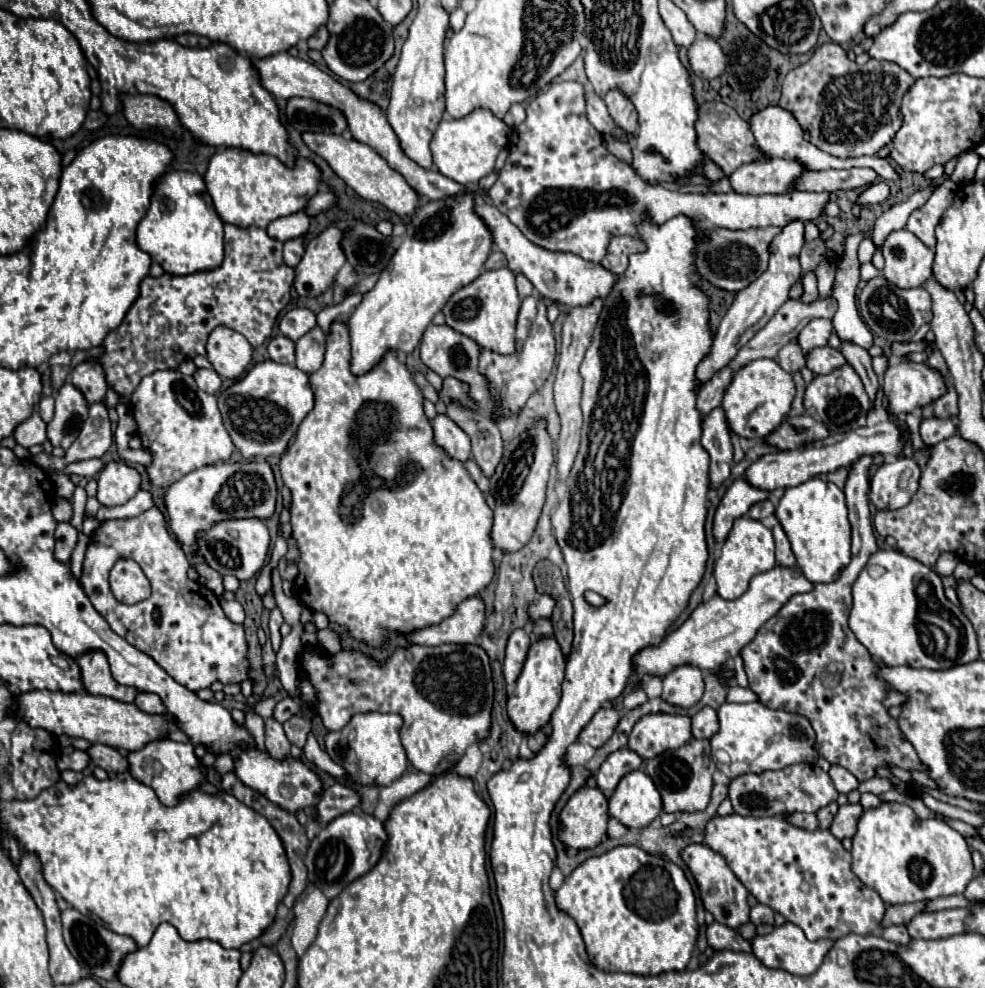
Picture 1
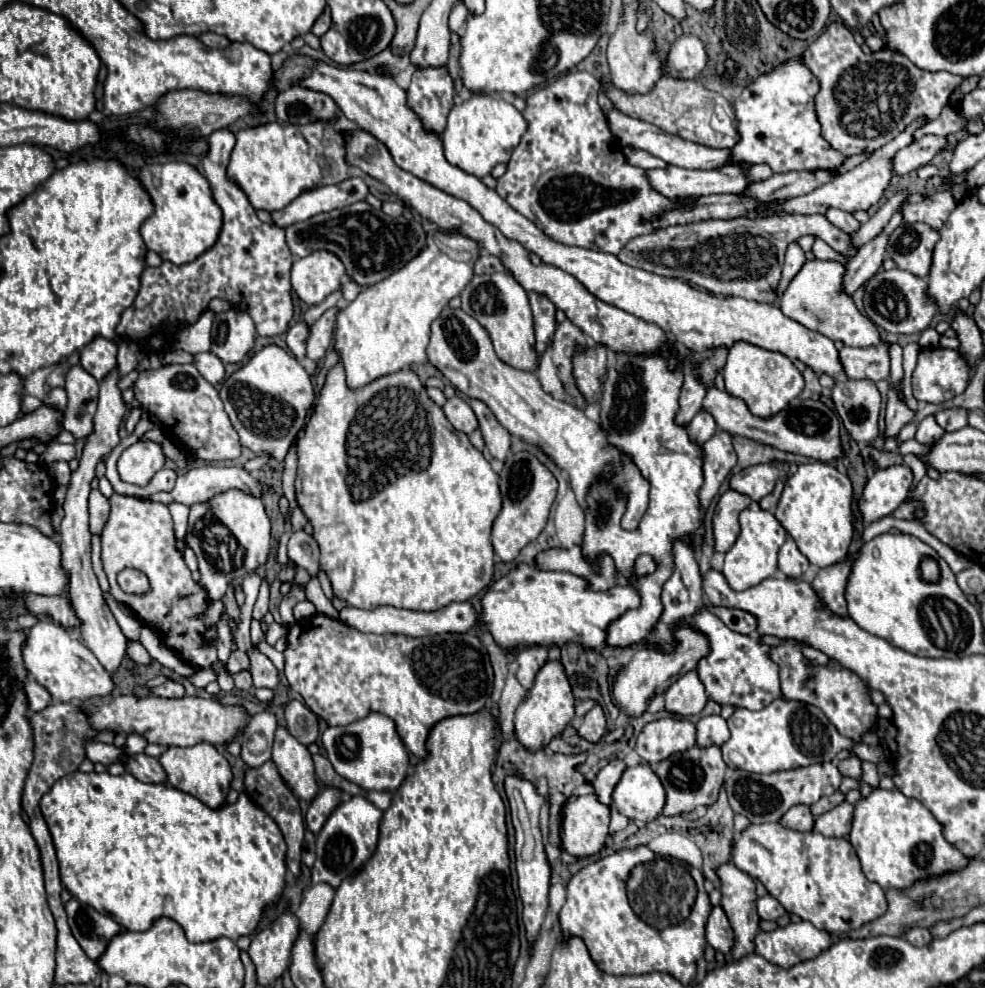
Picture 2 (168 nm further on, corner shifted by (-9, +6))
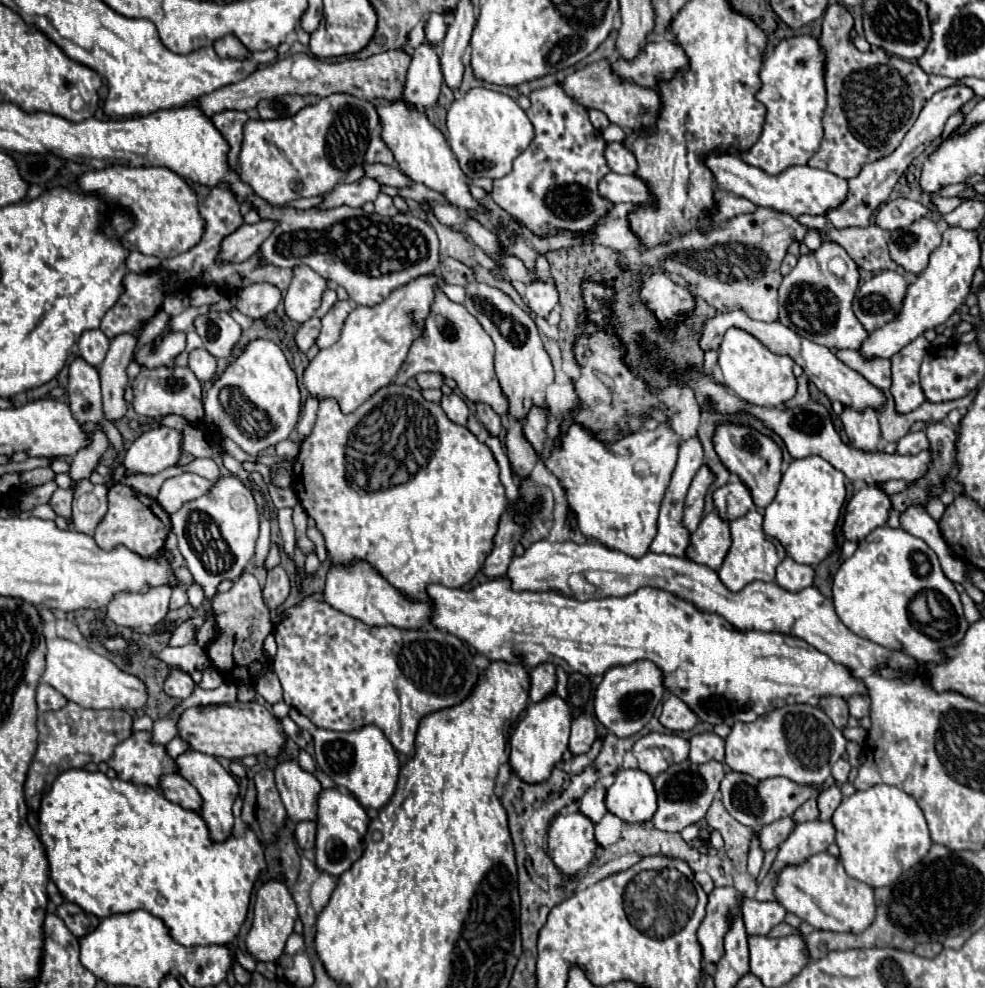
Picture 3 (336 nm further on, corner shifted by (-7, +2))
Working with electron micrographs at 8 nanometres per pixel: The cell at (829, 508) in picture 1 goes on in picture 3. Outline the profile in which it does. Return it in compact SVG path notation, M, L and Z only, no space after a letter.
M817 455L795 459L783 473L777 497L765 509L763 531L779 539L785 551L797 563L819 565L837 549L835 527L845 503L845 495L845 475L839 473L833 465Z

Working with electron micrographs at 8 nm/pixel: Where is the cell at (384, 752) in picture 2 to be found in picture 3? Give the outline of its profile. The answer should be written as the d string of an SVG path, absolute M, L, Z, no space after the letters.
M365 725L361 729L339 733L329 729L309 727L315 741L315 759L319 767L333 779L337 785L347 787L363 807L381 809L393 795L397 775L399 775L399 759L393 745L387 741L383 731L375 725Z

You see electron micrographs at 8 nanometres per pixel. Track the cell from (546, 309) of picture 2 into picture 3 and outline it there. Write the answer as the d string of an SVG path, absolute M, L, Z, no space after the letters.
M535 281L531 285L527 285L527 305L529 309L537 315L547 319L547 315L551 313L551 309L557 305L557 289L553 283L541 283Z

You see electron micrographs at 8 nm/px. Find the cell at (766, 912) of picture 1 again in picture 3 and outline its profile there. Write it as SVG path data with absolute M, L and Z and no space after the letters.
M743 899L741 903L743 921L749 935L767 935L785 917L785 909L777 901Z

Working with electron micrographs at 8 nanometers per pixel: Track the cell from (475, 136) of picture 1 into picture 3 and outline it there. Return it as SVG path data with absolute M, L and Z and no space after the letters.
M485 87L471 89L455 99L447 111L447 141L469 179L499 179L507 175L513 159L529 147L533 135L533 125L517 101Z

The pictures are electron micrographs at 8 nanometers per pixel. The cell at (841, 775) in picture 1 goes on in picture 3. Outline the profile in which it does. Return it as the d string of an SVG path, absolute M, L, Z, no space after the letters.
M839 759L839 761L833 765L833 769L831 769L831 775L835 777L835 781L837 781L839 785L843 785L843 783L847 781L847 775L849 775L849 771L851 771L851 765L849 765L845 759Z

